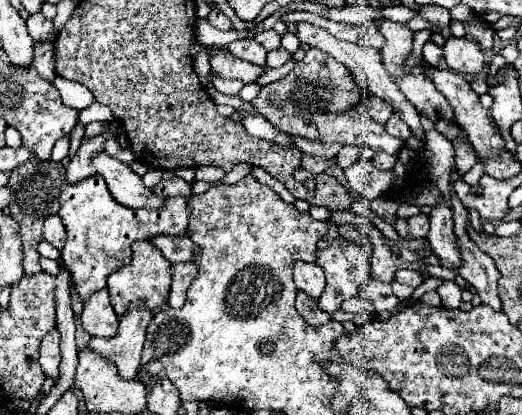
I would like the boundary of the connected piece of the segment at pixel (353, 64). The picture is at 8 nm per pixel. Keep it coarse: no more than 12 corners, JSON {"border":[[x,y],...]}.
{"border":[[310,23],[298,39],[346,65],[360,87],[400,113],[424,141],[414,105],[396,89],[380,53],[340,41]]}

